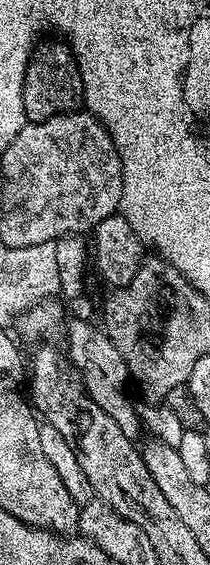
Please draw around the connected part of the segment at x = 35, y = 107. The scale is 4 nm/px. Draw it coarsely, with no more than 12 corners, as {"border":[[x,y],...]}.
{"border":[[42,40],[23,79],[26,122],[78,112],[85,88],[64,40]]}

